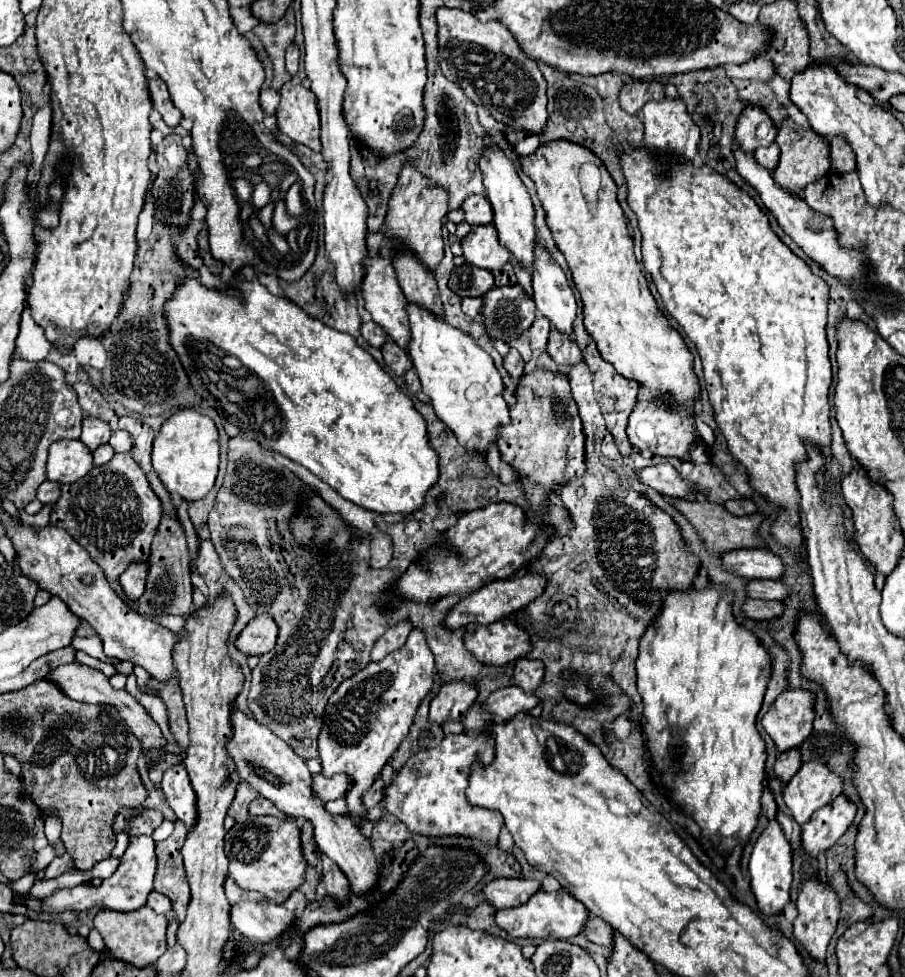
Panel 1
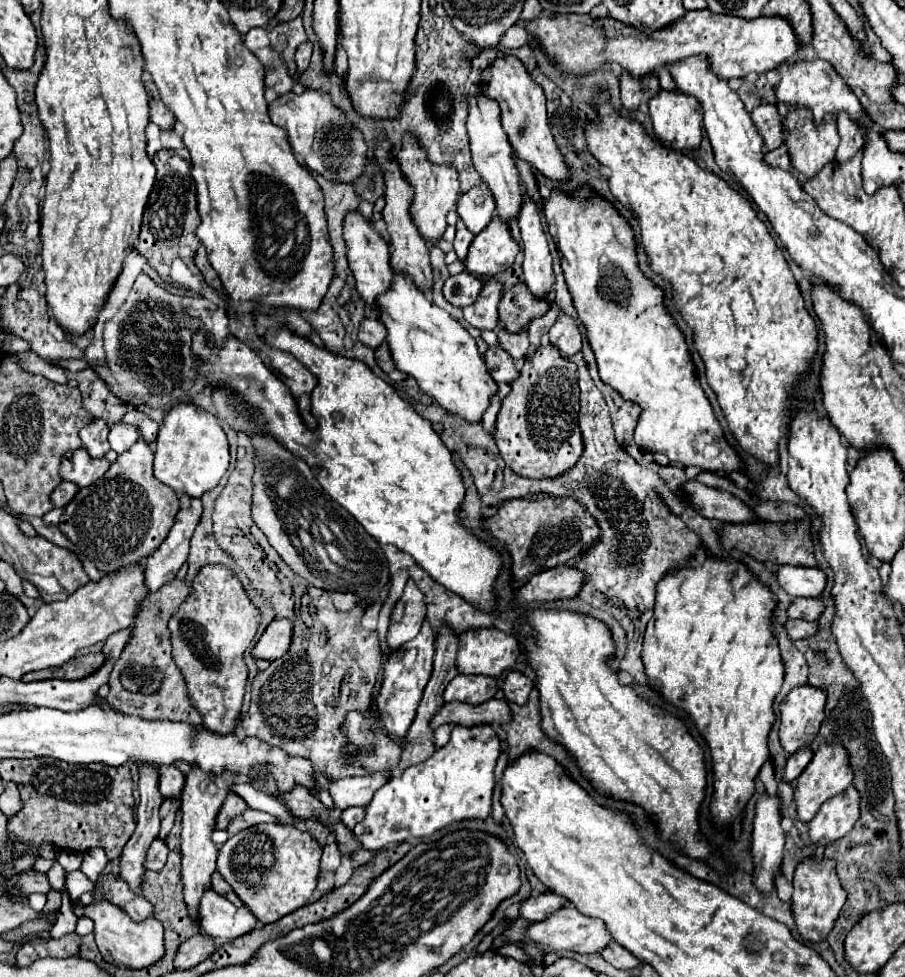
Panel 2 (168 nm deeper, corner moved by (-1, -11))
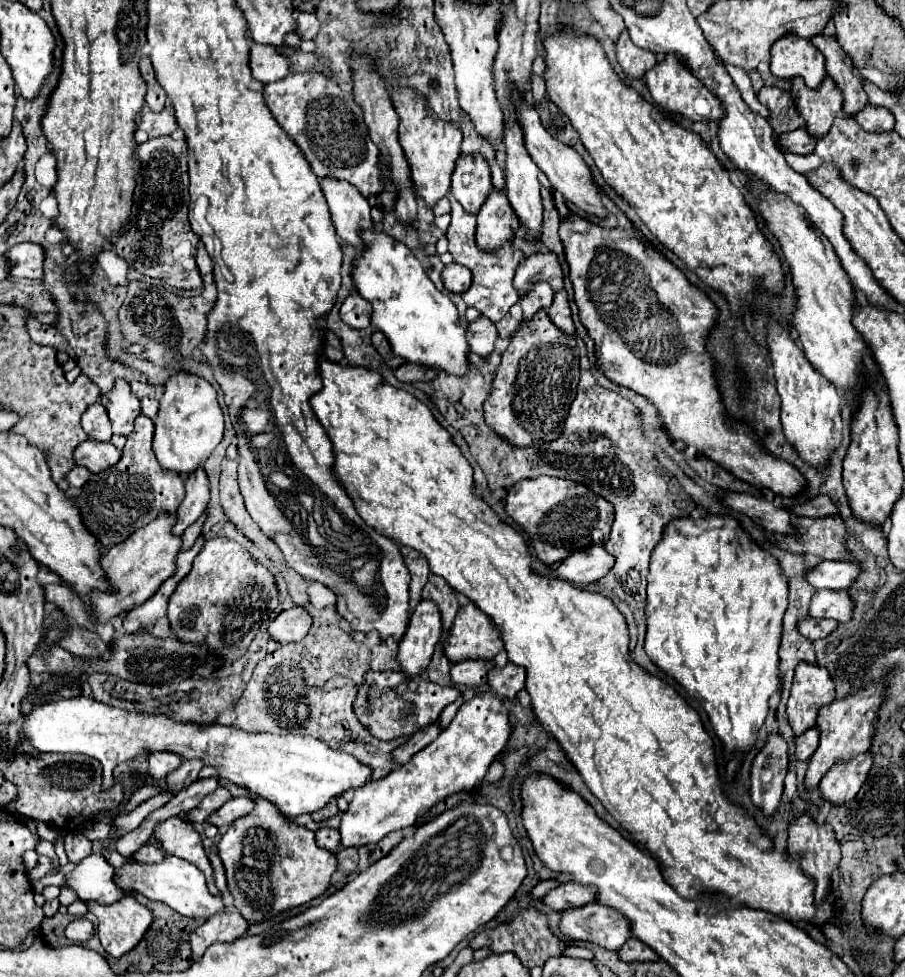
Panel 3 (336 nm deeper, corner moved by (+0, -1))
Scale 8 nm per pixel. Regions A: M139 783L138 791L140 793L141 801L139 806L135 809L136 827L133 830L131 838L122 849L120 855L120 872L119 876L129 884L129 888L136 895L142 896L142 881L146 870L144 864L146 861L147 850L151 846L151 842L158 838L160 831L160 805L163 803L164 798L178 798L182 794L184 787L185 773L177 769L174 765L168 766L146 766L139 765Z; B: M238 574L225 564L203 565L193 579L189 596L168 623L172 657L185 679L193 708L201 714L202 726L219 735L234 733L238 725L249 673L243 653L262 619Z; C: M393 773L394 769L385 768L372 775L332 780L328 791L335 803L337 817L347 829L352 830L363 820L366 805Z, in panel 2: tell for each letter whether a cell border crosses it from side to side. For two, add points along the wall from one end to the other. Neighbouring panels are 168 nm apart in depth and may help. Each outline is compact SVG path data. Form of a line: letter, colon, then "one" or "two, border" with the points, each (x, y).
A: two, border (159, 767), (157, 786), (158, 791), (164, 797)
B: one
C: two, border (364, 807), (351, 806), (337, 811)

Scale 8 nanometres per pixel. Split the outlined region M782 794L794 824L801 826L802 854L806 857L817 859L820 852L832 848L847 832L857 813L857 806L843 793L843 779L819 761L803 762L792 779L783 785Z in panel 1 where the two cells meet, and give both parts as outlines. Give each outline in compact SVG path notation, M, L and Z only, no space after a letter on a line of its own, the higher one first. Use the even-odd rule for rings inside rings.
M819 761L803 762L782 789L783 800L798 826L806 824L812 814L828 807L842 793L843 779Z
M842 793L828 807L820 808L812 814L810 820L801 826L802 854L817 859L820 852L832 848L847 832L856 813L857 806Z

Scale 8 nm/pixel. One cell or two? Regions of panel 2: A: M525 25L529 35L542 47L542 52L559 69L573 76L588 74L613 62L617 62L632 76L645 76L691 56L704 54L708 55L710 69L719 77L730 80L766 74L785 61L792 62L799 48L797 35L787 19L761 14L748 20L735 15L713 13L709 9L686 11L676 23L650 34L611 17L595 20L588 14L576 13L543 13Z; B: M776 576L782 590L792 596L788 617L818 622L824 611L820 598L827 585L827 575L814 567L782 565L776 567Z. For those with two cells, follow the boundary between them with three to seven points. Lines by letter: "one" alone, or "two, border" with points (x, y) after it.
A: one
B: two, border (792, 598), (796, 596), (819, 598)

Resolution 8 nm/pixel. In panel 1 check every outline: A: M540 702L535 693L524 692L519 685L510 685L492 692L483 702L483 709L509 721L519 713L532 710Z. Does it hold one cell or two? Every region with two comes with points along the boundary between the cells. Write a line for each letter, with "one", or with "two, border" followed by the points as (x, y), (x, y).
A: one

